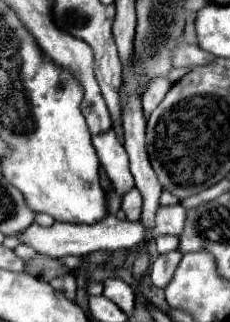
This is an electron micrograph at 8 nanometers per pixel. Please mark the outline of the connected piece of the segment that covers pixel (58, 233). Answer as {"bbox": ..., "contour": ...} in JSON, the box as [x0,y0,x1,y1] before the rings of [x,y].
{"bbox":[16,209,148,259],"contour":[[[106,209],[106,215],[102,221],[94,223],[94,225],[70,225],[70,223],[54,223],[52,227],[40,227],[38,223],[32,223],[28,229],[24,229],[22,233],[18,233],[16,237],[20,239],[22,245],[32,247],[38,255],[48,255],[54,259],[62,259],[66,255],[88,255],[92,251],[98,249],[106,249],[106,251],[116,251],[116,249],[130,249],[136,247],[142,237],[146,237],[148,231],[142,227],[140,221],[132,223],[128,219],[118,219],[114,213],[110,213],[110,209]]]}

